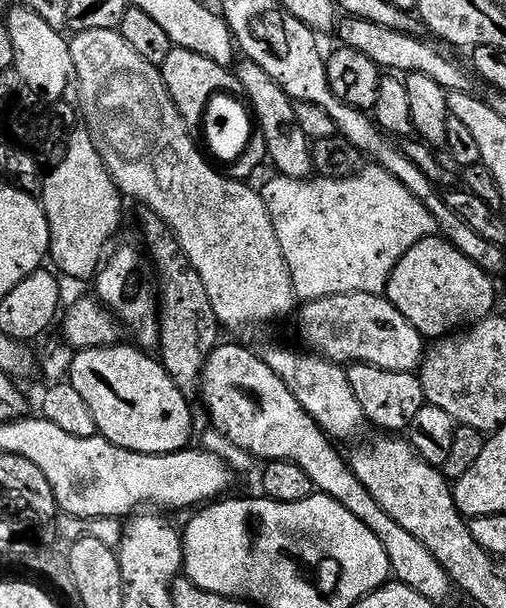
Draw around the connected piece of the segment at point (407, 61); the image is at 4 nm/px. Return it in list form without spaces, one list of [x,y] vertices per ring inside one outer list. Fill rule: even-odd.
[[[348,17],[339,24],[338,35],[346,46],[352,47],[358,53],[365,54],[372,63],[385,72],[400,73],[396,71],[402,71],[401,73],[431,75],[445,89],[451,89],[460,83],[459,73],[430,44],[415,39],[408,31],[395,31],[365,19]]]

